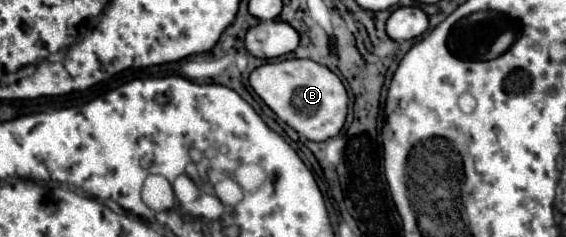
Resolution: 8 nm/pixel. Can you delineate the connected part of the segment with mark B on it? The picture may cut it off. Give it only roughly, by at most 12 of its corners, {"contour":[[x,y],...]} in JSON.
{"contour":[[284,59],[250,85],[310,141],[338,135],[348,95],[328,67]]}

